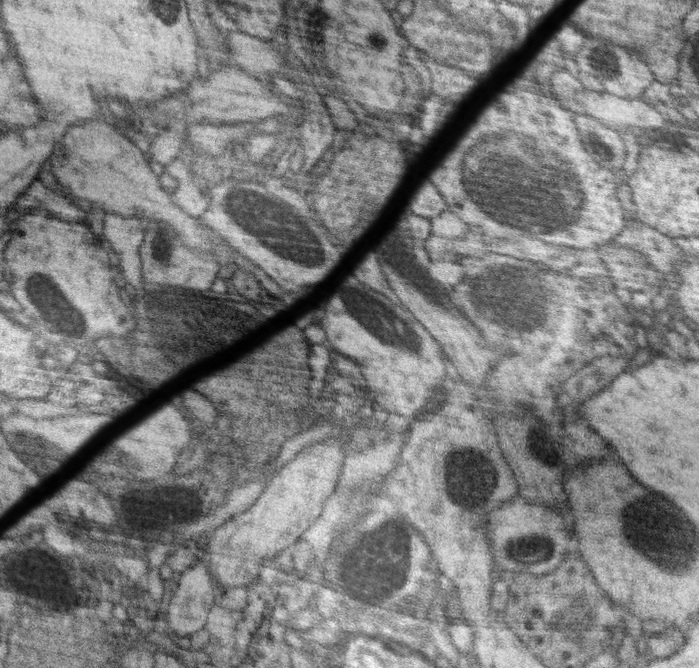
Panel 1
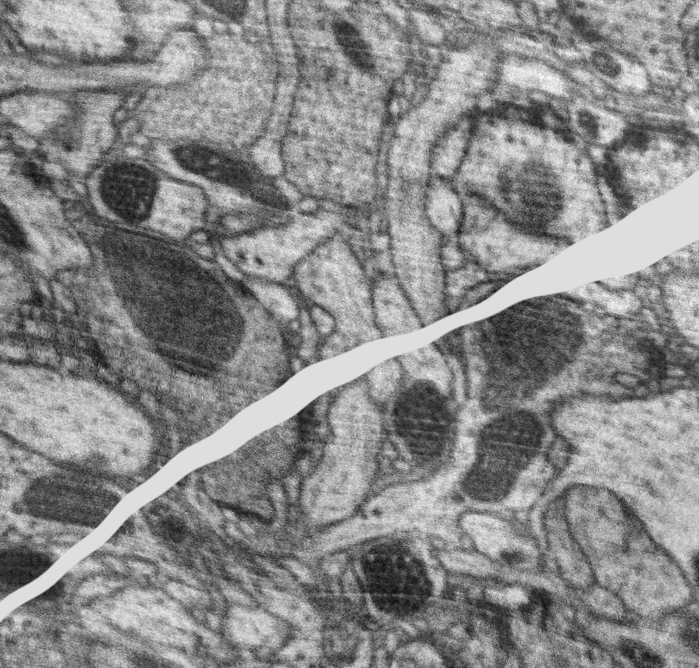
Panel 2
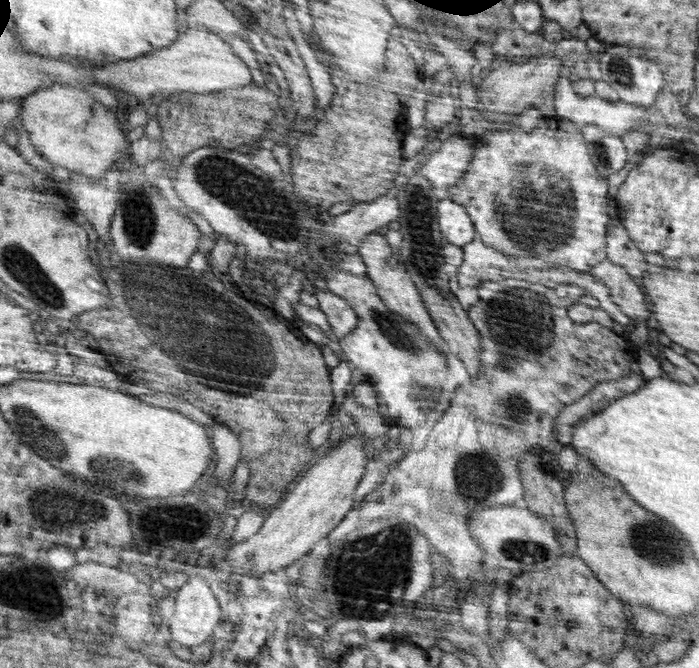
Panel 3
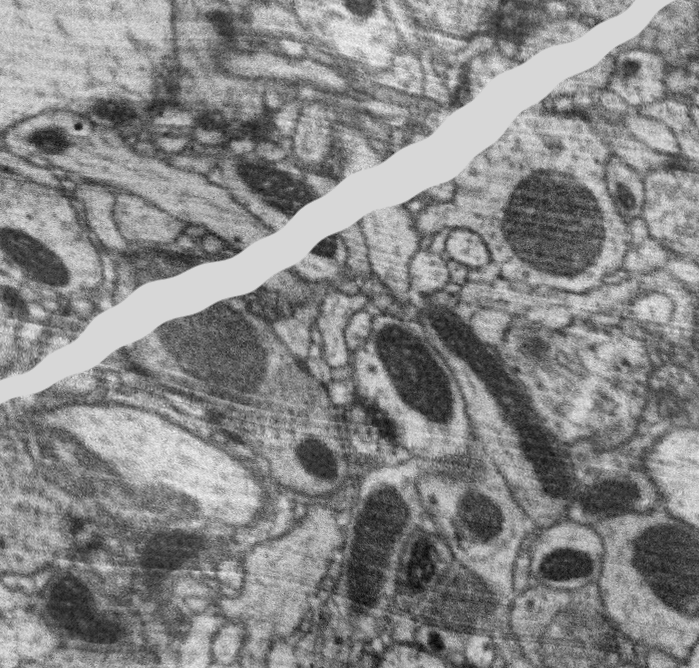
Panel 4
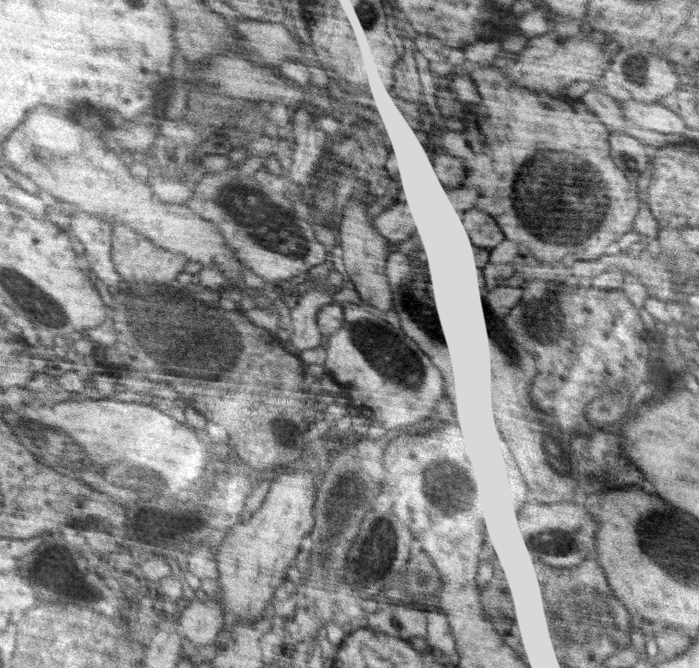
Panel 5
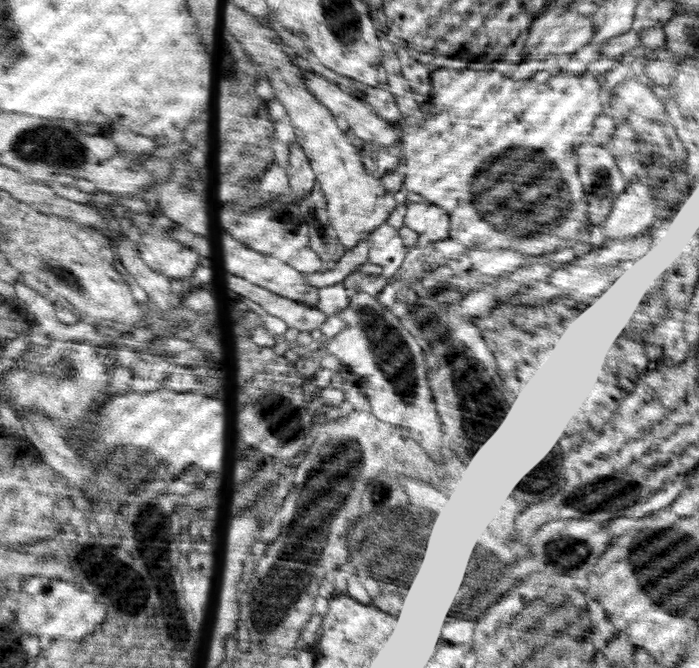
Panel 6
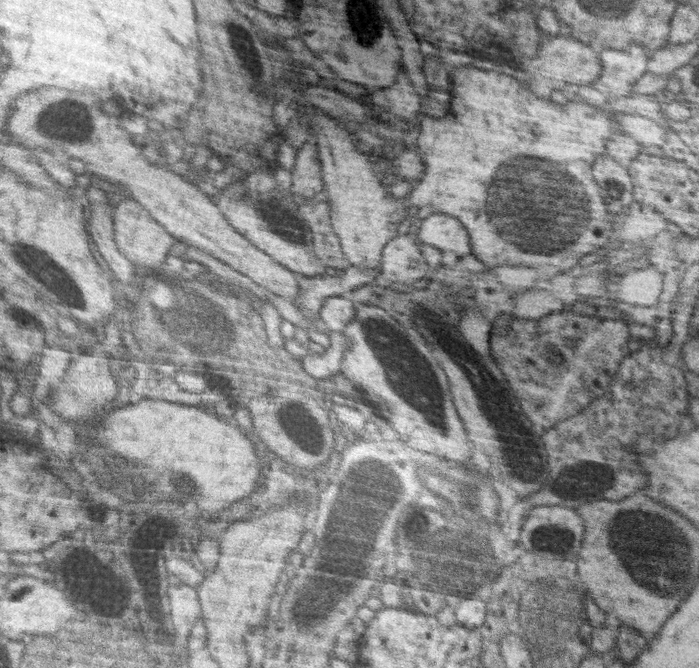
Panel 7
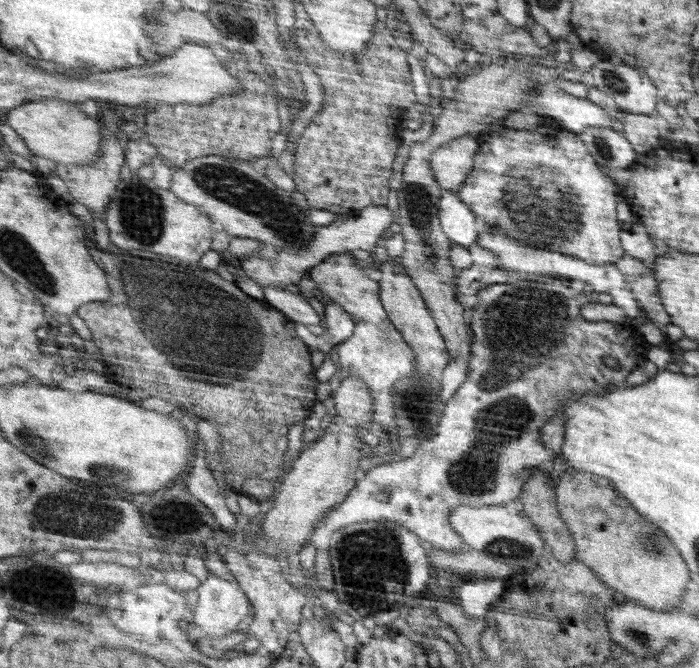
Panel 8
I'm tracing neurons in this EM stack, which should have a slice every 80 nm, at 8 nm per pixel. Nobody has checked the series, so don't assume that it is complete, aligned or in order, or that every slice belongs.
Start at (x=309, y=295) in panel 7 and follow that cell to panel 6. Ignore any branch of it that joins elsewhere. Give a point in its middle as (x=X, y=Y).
(x=350, y=261)

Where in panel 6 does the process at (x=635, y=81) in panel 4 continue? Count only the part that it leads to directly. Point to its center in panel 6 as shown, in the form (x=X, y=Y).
(x=616, y=16)

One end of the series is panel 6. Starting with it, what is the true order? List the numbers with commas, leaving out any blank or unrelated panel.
6, 7, 4, 5, 1, 3, 8, 2

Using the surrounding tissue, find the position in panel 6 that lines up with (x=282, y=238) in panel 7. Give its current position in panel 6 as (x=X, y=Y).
(x=281, y=236)

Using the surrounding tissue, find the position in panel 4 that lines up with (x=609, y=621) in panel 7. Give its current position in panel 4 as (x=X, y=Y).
(x=638, y=647)

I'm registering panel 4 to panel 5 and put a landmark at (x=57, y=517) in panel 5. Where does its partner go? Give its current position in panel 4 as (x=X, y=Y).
(x=64, y=549)

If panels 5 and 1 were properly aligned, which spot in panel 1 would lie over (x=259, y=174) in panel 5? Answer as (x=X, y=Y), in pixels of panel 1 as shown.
(x=270, y=187)

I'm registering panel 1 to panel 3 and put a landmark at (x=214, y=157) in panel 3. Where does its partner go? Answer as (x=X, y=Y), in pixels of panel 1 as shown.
(x=234, y=187)

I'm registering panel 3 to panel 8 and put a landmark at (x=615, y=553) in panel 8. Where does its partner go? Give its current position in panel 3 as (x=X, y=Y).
(x=622, y=554)

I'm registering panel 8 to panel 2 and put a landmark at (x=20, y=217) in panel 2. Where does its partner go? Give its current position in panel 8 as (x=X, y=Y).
(x=35, y=246)

